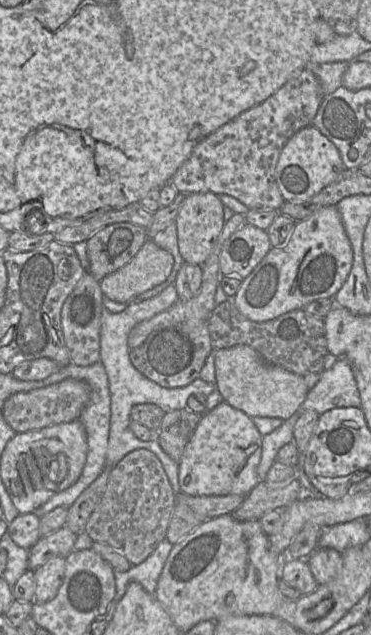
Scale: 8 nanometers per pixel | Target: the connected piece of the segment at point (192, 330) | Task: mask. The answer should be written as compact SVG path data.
M235 213L225 222L215 246L202 264L202 284L197 296L188 301L177 301L170 308L138 323L129 333L129 356L134 367L148 379L165 388L184 387L199 377L205 361L213 351L208 320L216 307L215 294L223 274L220 254L224 243L244 223L245 216Z

